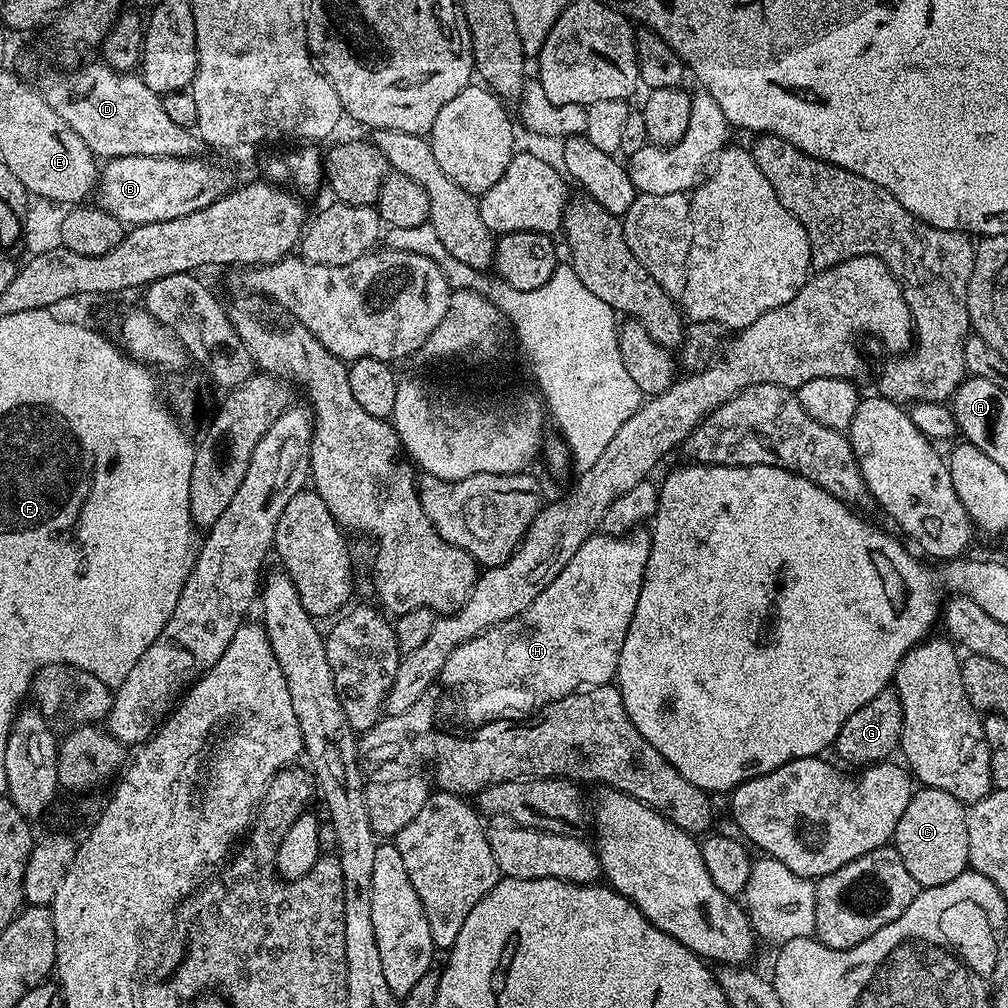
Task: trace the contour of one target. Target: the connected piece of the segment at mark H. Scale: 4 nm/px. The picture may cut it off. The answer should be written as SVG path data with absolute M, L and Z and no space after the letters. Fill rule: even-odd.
M644 526L625 536L591 536L522 614L458 645L439 679L449 689L456 684L532 684L555 700L613 683L651 545L651 531Z

